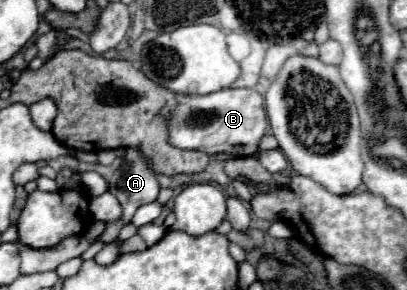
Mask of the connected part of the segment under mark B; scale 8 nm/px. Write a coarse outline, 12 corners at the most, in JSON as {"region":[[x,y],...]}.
{"region":[[226,88],[180,102],[170,144],[252,156],[264,96]]}

